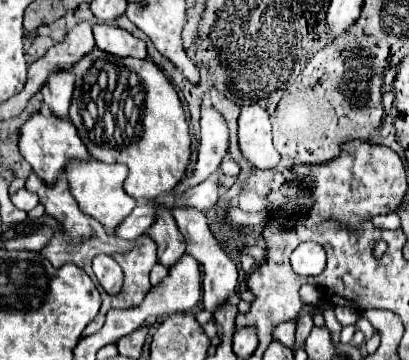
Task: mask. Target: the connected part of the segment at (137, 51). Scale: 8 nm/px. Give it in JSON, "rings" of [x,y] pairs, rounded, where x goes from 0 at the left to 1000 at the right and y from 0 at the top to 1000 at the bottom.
{"rings":[[[235,67],[230,72],[230,106],[235,128],[249,144],[264,144],[274,156],[303,156],[303,161],[357,161],[357,122],[323,94],[303,89],[298,78],[269,72],[269,67]]]}

